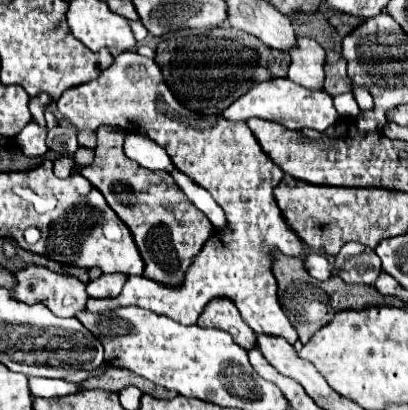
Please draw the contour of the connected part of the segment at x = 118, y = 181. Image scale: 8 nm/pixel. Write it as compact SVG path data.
M99 128L95 162L81 168L81 174L105 196L113 212L131 230L145 262L143 276L165 286L181 286L193 258L213 236L213 226L209 224L207 216L189 202L169 172L151 172L123 154L125 134L127 132Z

